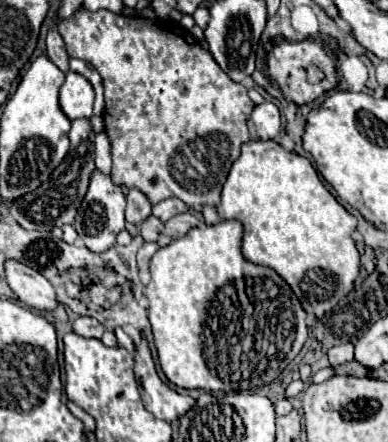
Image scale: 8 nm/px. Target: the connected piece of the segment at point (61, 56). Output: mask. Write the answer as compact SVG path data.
M51 29L51 31L47 33L47 57L49 57L63 73L69 71L69 55L67 55L67 51L65 51L63 37L59 35L57 29Z

